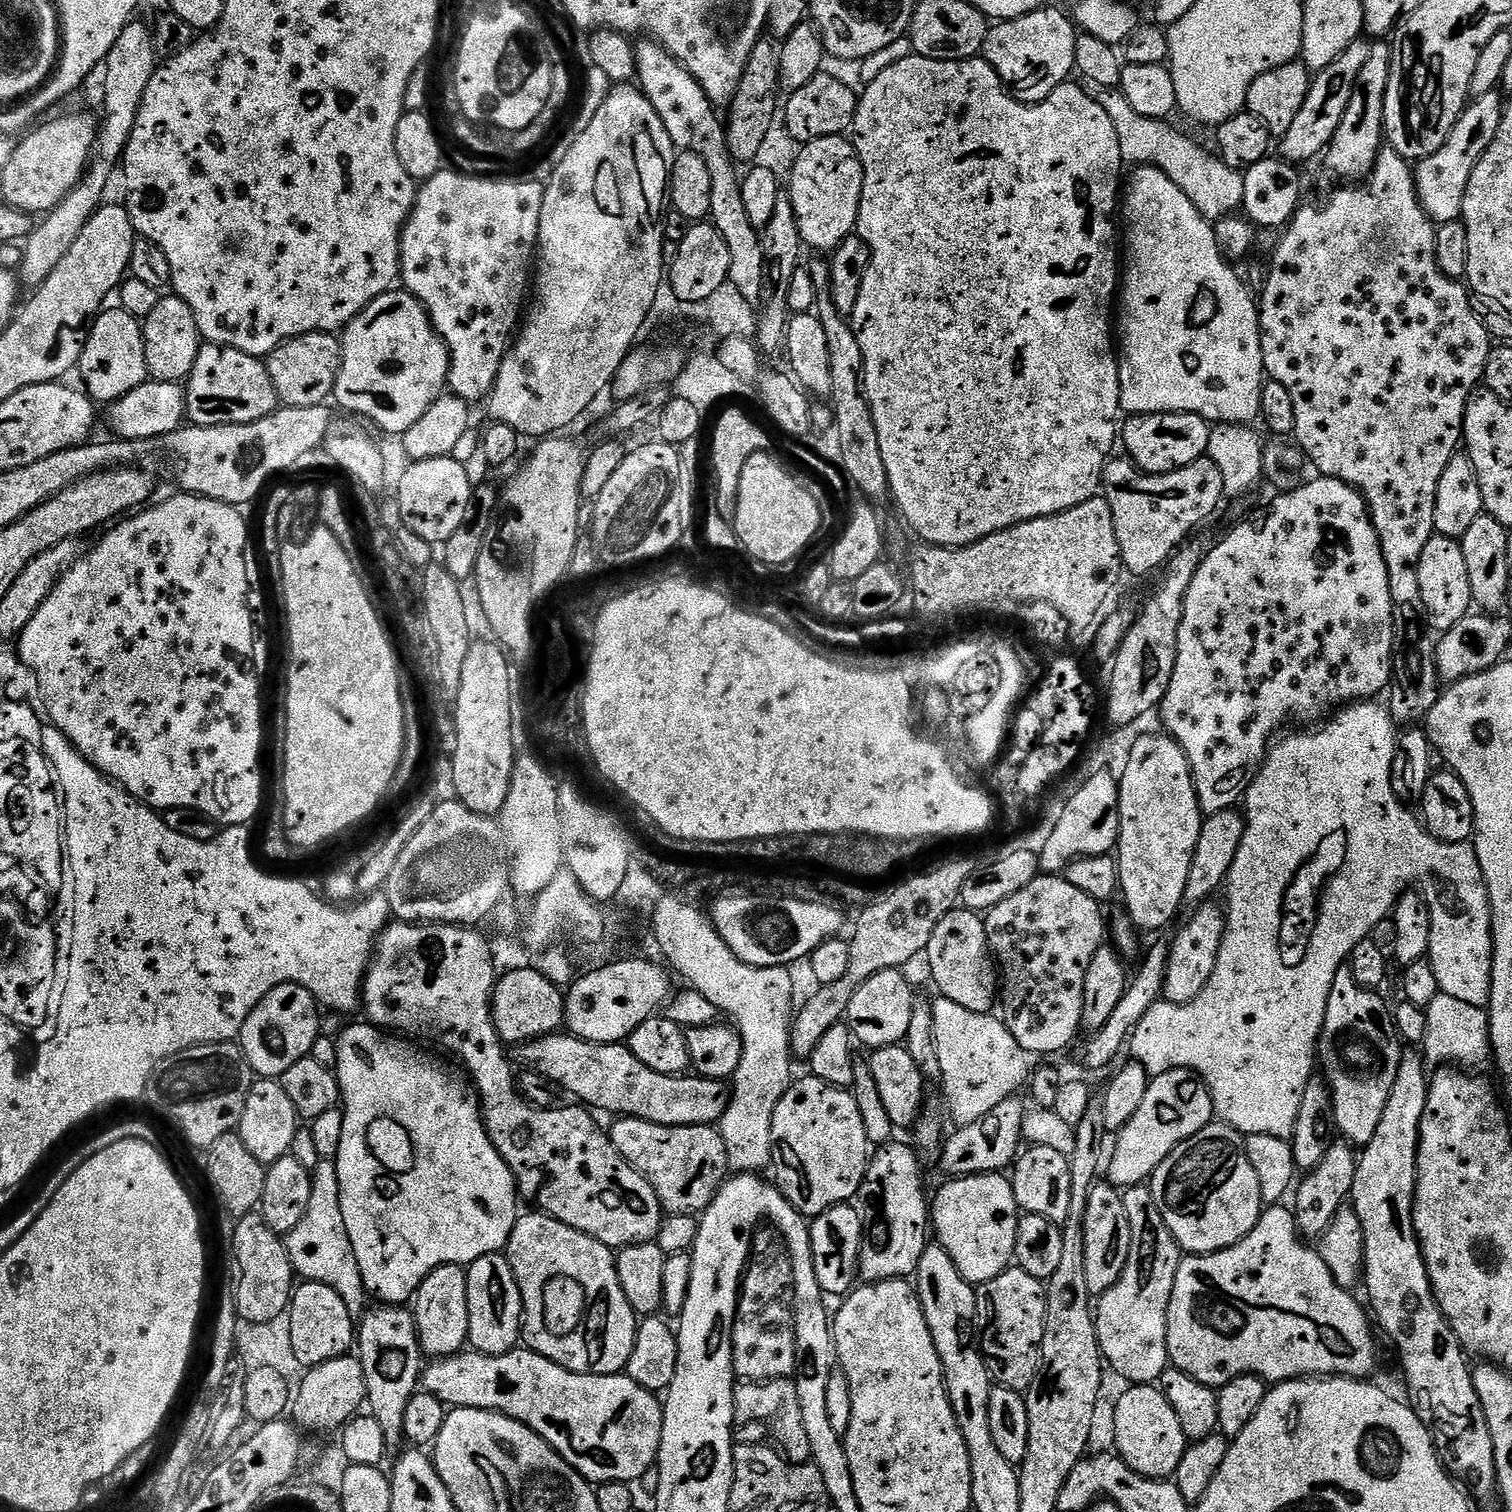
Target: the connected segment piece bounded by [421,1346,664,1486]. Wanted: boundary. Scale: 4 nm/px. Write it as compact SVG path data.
M519 1347L506 1355L482 1355L462 1350L452 1356L437 1357L423 1369L421 1385L447 1407L494 1409L530 1426L584 1480L599 1486L610 1482L640 1482L646 1470L655 1465L662 1442L664 1410L657 1393L647 1392L626 1374L586 1375L568 1371L544 1355Z

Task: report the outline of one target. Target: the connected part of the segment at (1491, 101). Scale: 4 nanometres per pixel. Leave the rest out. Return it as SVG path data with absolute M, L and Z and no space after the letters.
M1494 91L1475 97L1465 107L1458 122L1454 122L1442 150L1438 150L1438 154L1430 154L1430 158L1415 165L1416 193L1420 195L1420 205L1437 225L1461 219L1466 186L1470 186L1470 174L1474 174L1474 166L1478 166L1482 154L1486 154L1498 134L1502 115L1500 96L1499 91Z

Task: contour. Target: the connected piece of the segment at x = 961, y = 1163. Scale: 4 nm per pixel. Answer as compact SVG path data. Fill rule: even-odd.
M1019 1095L998 1102L993 1112L987 1112L969 1124L959 1125L956 1133L949 1135L939 1149L940 1168L952 1178L962 1176L983 1176L986 1172L1003 1173L1013 1167L1021 1151L1024 1137L1024 1119L1026 1107ZM1021 1142L1021 1144L1020 1144ZM1005 1168L1005 1169L1004 1169Z

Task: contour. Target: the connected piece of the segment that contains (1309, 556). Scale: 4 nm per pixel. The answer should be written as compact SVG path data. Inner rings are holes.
M1327 478L1315 479L1309 484L1301 483L1290 492L1280 492L1269 508L1258 509L1249 520L1244 520L1237 528L1230 529L1225 540L1218 541L1213 548L1209 547L1202 566L1198 566L1198 574L1194 574L1194 582L1190 582L1190 590L1186 590L1182 626L1178 626L1174 674L1170 678L1164 701L1160 703L1158 715L1164 723L1163 731L1176 740L1178 746L1182 746L1188 764L1192 767L1192 781L1196 787L1201 813L1229 811L1235 805L1232 803L1235 800L1237 803L1243 797L1252 779L1260 773L1260 765L1263 764L1277 735L1275 732L1283 724L1297 720L1300 723L1297 725L1300 726L1315 725L1331 717L1334 710L1349 702L1364 702L1369 698L1379 697L1376 695L1380 691L1383 693L1392 682L1392 647L1396 644L1398 621L1393 612L1386 558L1382 554L1380 539L1372 525L1368 503L1346 482Z

